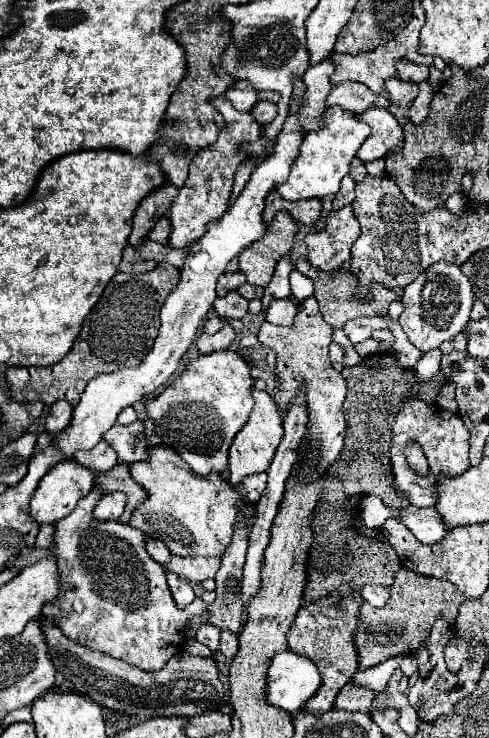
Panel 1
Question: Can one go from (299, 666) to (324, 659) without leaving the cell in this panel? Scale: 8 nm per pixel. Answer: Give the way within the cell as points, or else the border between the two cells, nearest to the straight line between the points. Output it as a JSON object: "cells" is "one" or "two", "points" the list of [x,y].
{"cells":"two","points":[[288,648],[297,653],[297,655],[310,659],[316,665],[322,677],[318,692],[302,706],[302,710]]}

